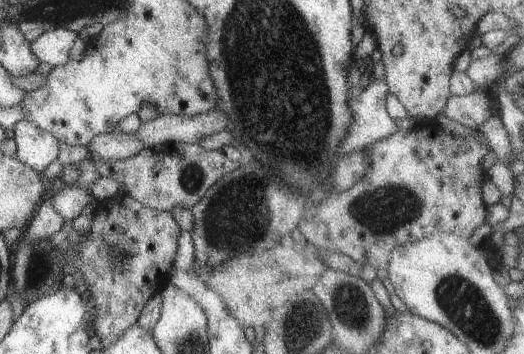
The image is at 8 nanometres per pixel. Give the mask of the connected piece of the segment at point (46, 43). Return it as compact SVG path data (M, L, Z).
M57 27L41 33L30 41L30 51L39 63L48 63L52 66L62 66L67 63L68 49L72 47L78 35L68 28Z

